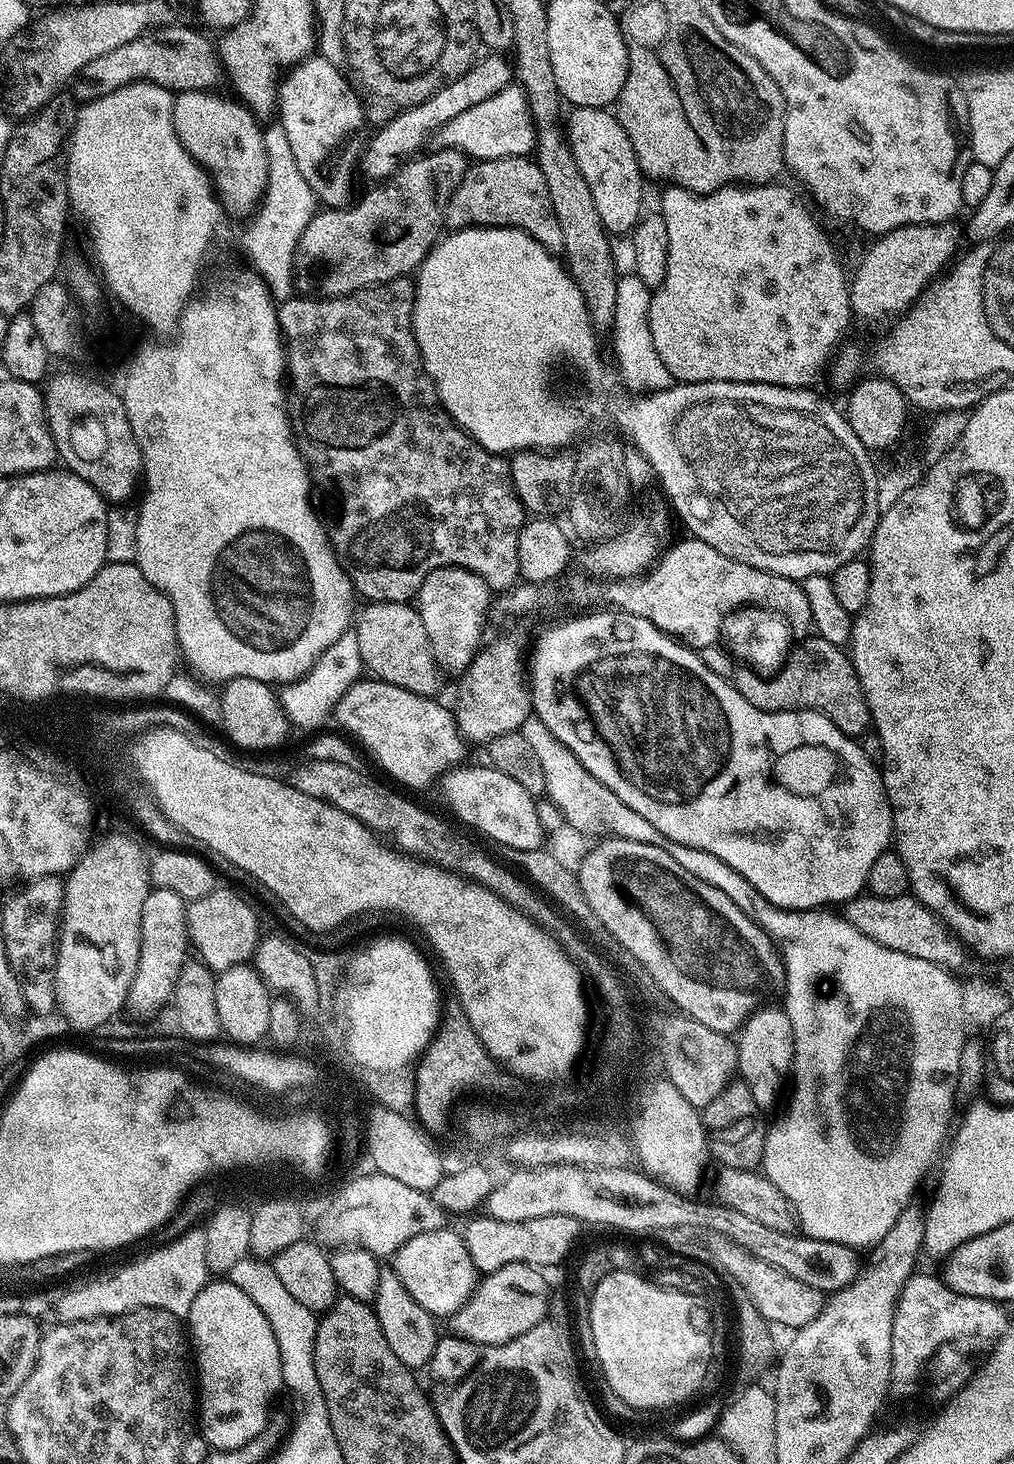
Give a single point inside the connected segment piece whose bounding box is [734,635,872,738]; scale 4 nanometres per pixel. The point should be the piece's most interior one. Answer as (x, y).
(818, 676)

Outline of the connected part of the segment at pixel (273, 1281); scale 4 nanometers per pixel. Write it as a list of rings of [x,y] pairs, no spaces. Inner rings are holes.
[[[245,1258],[240,1260],[226,1276],[234,1286],[246,1290],[246,1294],[250,1294],[250,1298],[254,1298],[258,1310],[262,1310],[262,1314],[266,1314],[266,1318],[274,1330],[274,1338],[278,1342],[284,1388],[302,1386],[302,1390],[314,1390],[318,1387],[318,1374],[314,1370],[317,1313],[302,1306],[302,1302],[298,1302],[298,1298],[290,1295],[290,1290],[286,1290],[286,1286],[282,1286],[282,1282],[278,1282],[278,1274],[274,1274],[272,1265],[267,1259]]]

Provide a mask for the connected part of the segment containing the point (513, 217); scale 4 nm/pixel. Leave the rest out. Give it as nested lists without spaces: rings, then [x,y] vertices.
[[[528,156],[477,160],[468,167],[454,194],[450,194],[444,215],[444,228],[459,230],[473,226],[523,228],[549,250],[560,250],[564,246],[562,226],[558,226],[558,218],[552,213],[546,178],[542,178],[542,170],[535,159]]]

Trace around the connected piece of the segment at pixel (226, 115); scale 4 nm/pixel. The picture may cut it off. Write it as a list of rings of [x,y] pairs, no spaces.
[[[215,91],[206,92],[182,92],[173,99],[174,106],[174,130],[182,142],[182,146],[188,151],[200,167],[208,171],[212,183],[218,193],[220,203],[229,213],[248,212],[259,205],[264,198],[264,191],[268,185],[268,155],[264,145],[264,128],[249,107],[239,99],[227,100],[224,96],[216,96]]]

